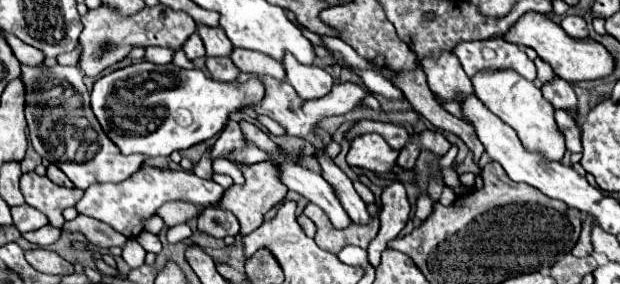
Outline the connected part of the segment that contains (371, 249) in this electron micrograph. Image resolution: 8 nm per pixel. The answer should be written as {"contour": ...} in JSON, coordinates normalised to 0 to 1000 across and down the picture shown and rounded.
{"contour":[[[632,637],[616,665],[613,687],[616,750],[613,750],[613,813],[594,863],[594,912],[603,940],[613,926],[613,891],[623,877],[623,856],[632,849],[658,785],[665,757],[665,715],[658,701],[655,658],[645,637]]]}

